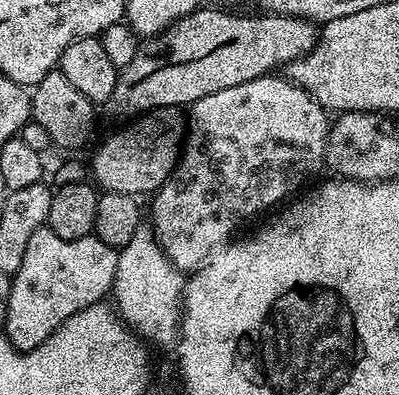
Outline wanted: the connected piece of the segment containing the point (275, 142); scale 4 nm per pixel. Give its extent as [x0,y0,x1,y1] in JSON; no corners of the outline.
[148,75,331,271]

